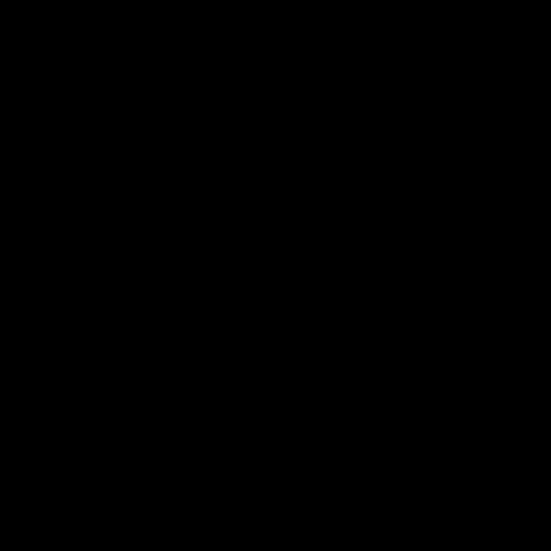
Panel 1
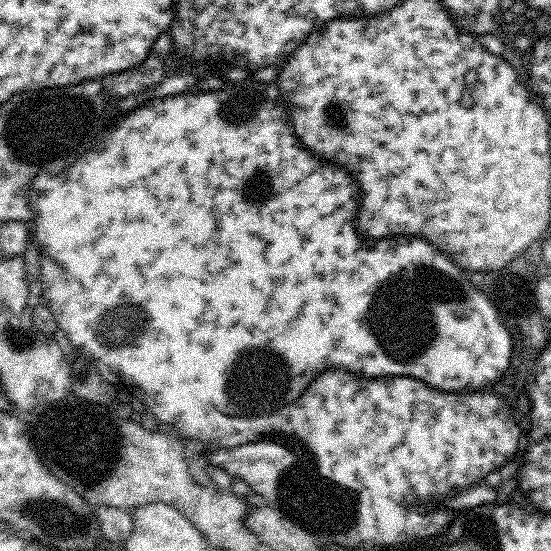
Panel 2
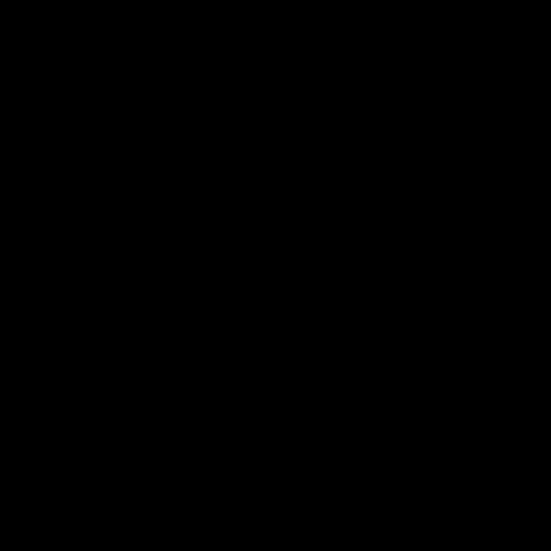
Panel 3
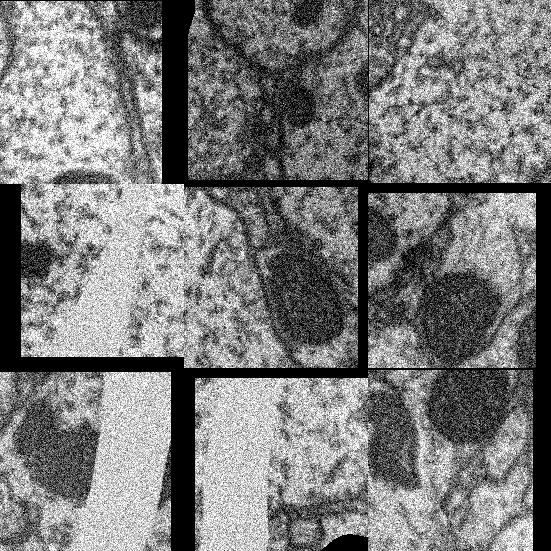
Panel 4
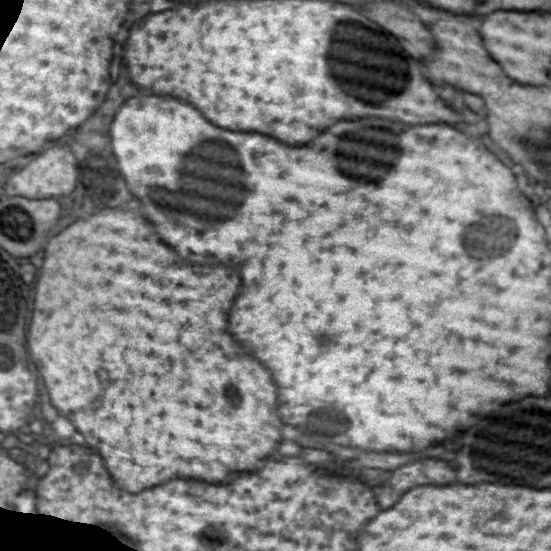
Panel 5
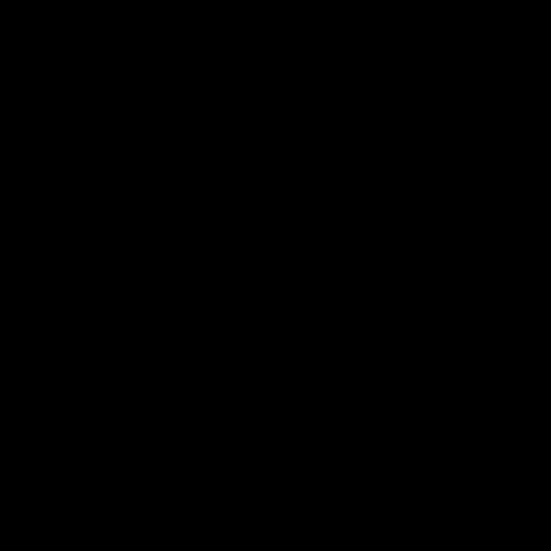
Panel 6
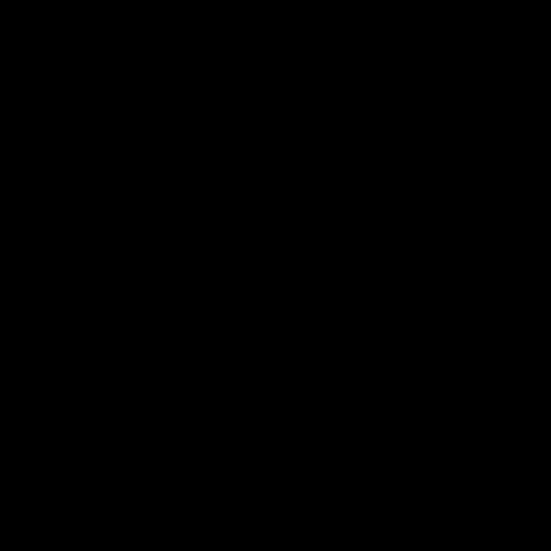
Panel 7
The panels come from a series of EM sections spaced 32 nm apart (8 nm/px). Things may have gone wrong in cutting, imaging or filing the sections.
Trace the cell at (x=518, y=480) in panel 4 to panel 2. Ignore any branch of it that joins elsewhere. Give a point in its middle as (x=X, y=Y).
(x=110, y=462)

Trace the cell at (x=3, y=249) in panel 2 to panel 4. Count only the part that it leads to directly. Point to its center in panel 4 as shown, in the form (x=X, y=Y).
(x=303, y=532)

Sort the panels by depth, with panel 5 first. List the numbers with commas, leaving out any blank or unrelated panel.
5, 2, 4

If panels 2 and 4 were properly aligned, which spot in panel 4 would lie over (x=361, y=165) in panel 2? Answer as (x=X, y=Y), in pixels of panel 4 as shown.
(x=526, y=167)

